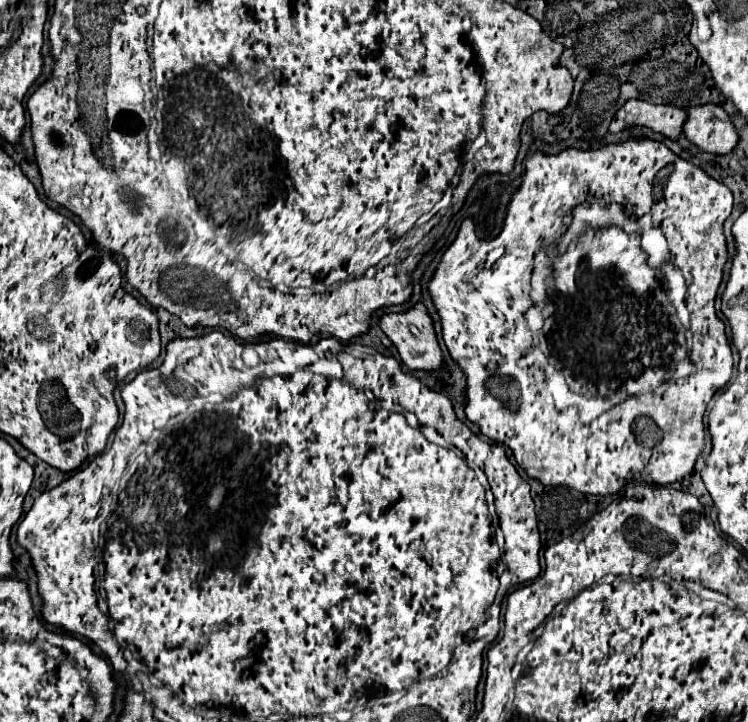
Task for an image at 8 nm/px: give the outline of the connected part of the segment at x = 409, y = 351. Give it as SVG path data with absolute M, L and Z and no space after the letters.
M423 303L415 305L413 309L409 309L407 313L391 313L391 315L383 315L381 317L381 329L385 331L385 335L393 341L393 345L397 347L401 361L417 371L439 371L445 367L445 359L443 359L443 351L439 347L435 329L433 329L433 319L427 311L427 307Z

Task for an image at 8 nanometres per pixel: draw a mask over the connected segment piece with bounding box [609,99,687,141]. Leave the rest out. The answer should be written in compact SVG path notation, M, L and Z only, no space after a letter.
M631 99L627 105L623 105L619 109L609 131L619 133L619 131L625 131L631 127L647 127L655 133L661 133L661 135L677 141L679 135L683 133L685 121L687 121L687 113L683 109Z

